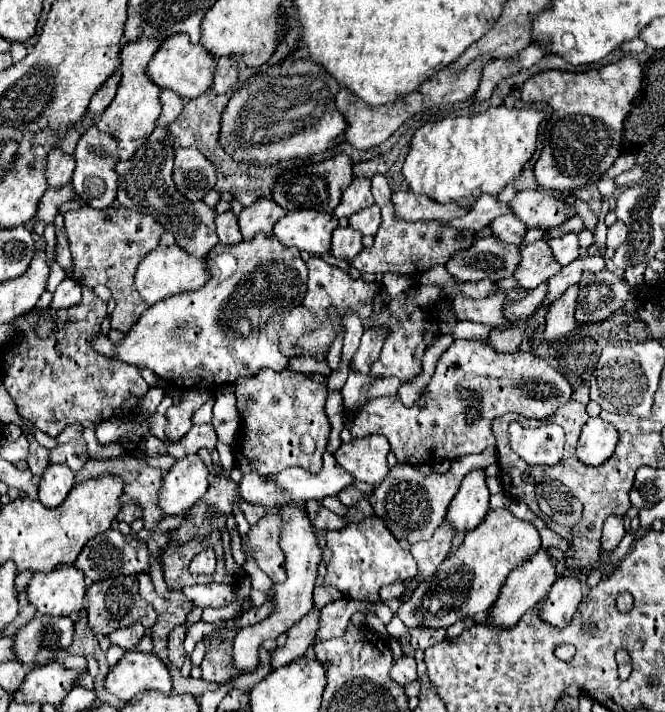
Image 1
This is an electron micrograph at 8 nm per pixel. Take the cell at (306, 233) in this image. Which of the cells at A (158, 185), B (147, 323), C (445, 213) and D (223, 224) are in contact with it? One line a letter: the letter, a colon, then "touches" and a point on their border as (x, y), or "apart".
A: apart
B: touches (285, 245)
C: apart
D: apart

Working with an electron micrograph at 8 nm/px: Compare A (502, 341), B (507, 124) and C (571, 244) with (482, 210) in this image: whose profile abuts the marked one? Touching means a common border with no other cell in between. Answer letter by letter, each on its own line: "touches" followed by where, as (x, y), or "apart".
A: apart
B: touches (481, 195)
C: apart

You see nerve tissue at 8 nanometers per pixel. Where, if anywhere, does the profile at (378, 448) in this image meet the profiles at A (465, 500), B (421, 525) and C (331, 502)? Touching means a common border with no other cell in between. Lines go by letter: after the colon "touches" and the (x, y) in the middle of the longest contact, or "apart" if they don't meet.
A: apart
B: touches (383, 478)
C: apart

